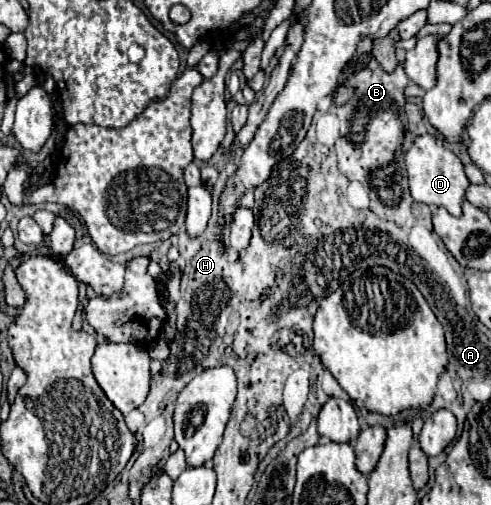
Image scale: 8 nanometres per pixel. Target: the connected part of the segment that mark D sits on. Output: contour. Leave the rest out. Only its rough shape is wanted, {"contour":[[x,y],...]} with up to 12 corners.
{"contour":[[433,135],[407,151],[415,201],[461,215],[469,179]]}

